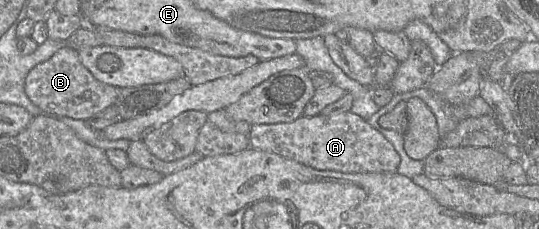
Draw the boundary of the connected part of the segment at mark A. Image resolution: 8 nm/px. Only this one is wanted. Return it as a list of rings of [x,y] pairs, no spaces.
[[[349,112],[335,115],[319,114],[312,117],[301,115],[291,123],[255,124],[250,127],[250,148],[271,152],[318,170],[342,173],[395,173],[401,157],[384,135],[373,128],[367,120]]]

